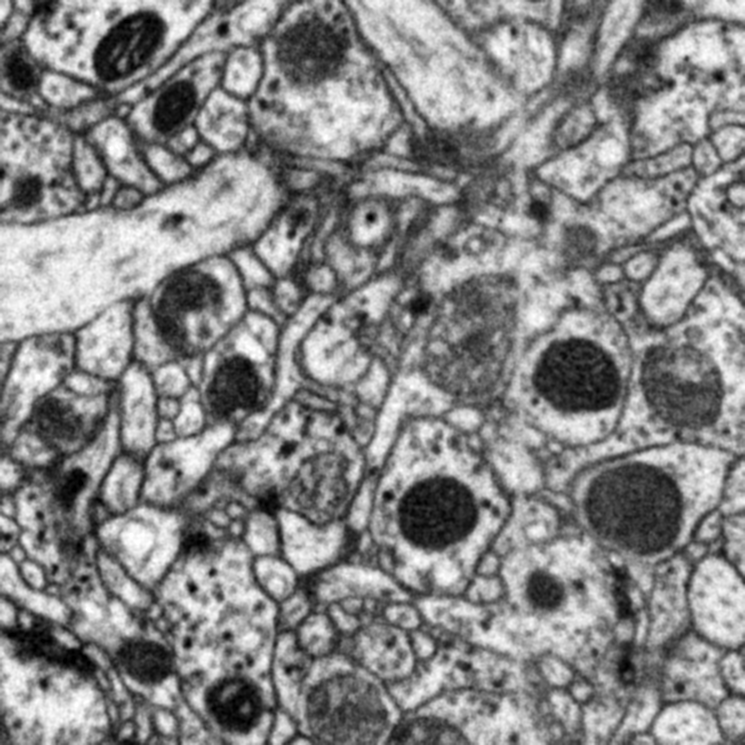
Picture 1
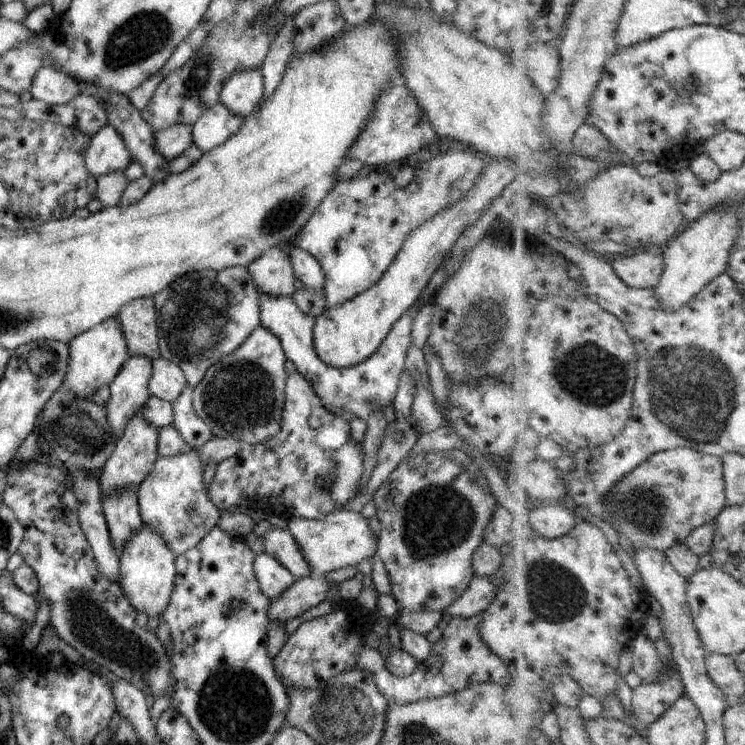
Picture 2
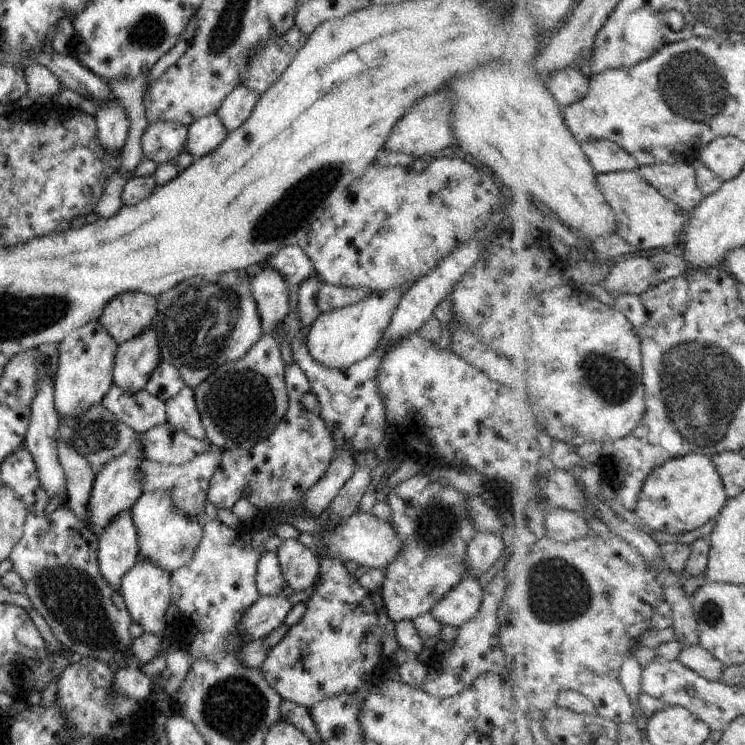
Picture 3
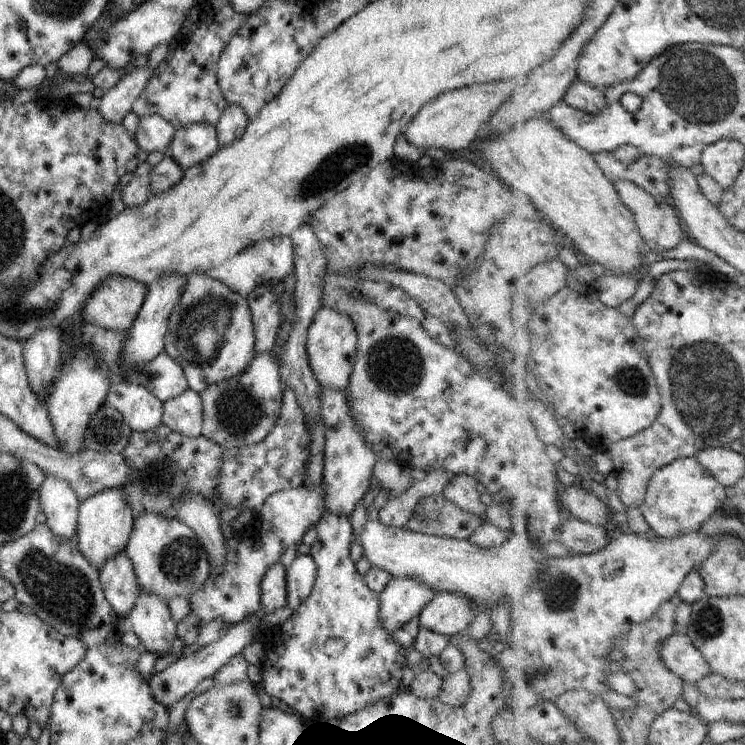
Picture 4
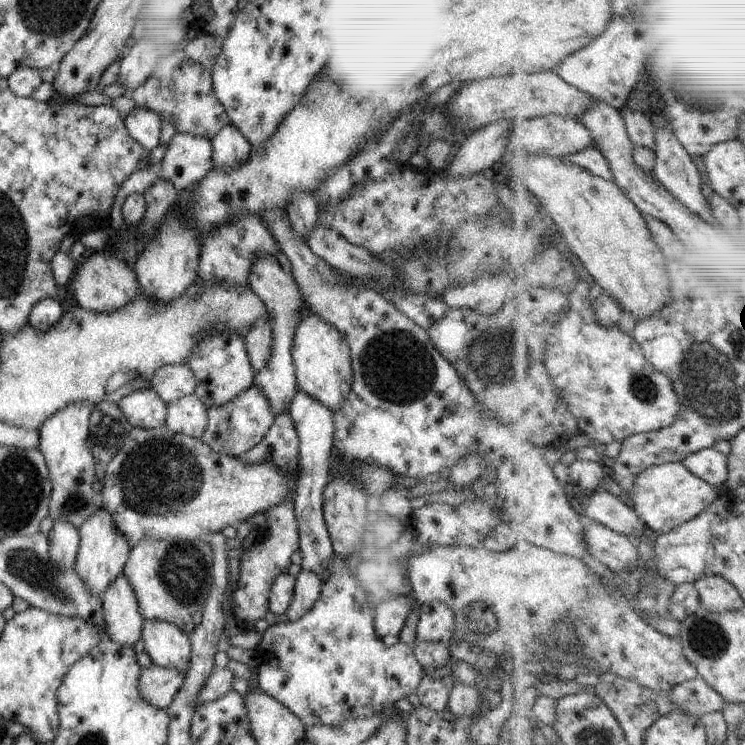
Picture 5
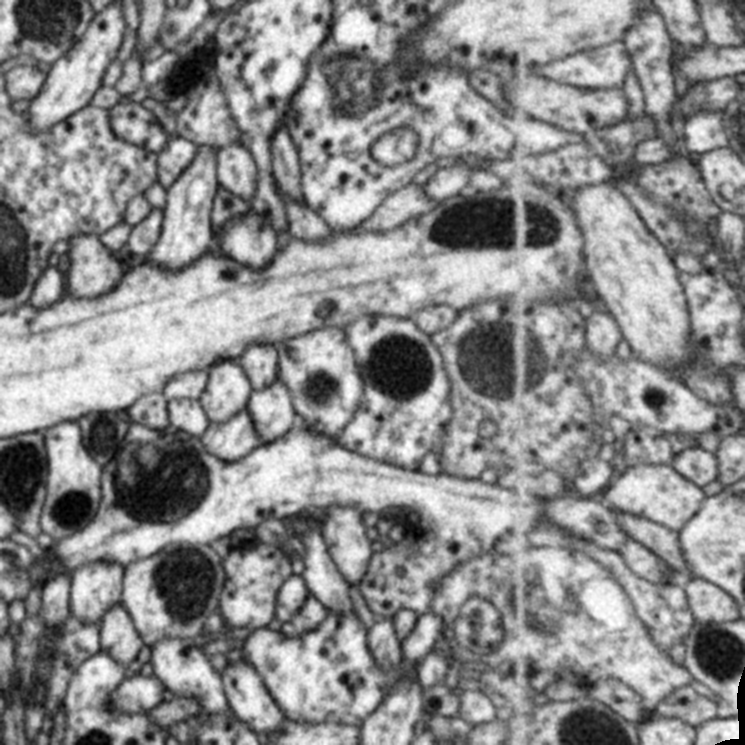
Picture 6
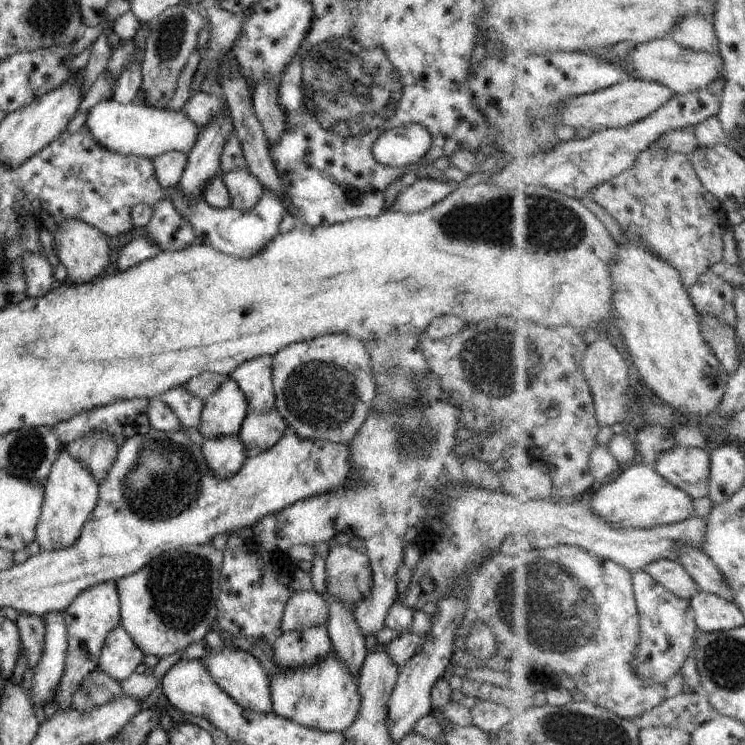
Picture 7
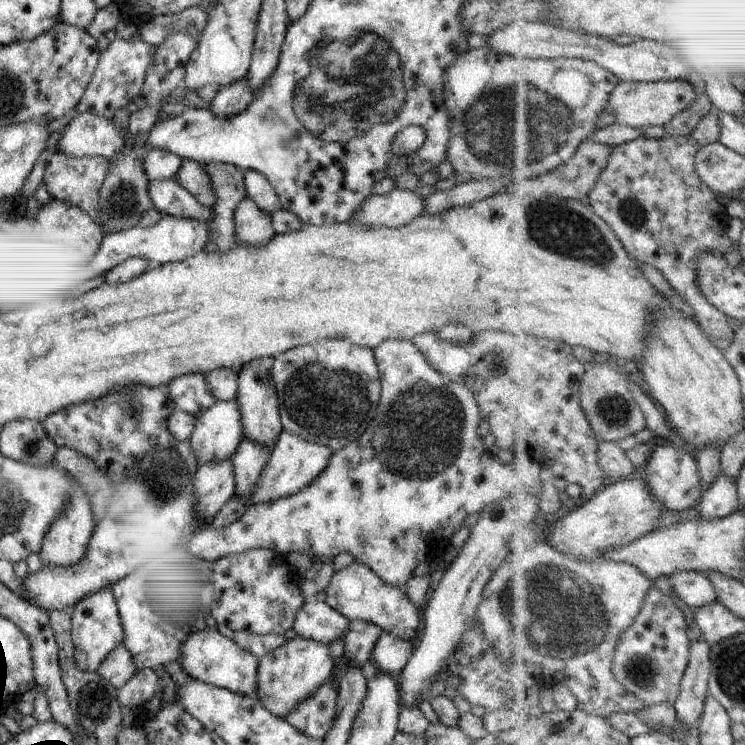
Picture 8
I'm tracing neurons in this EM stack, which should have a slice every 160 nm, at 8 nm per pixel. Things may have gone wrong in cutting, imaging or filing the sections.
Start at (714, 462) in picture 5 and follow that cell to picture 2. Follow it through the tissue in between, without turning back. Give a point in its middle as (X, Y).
(744, 477)

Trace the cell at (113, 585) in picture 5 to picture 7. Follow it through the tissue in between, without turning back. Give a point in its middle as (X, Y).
(120, 657)

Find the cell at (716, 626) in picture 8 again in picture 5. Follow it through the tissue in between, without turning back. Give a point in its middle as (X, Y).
(717, 595)

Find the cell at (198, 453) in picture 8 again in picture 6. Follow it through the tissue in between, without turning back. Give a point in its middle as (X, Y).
(228, 389)

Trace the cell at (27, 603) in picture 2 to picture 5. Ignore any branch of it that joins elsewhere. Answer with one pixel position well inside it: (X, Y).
(18, 675)

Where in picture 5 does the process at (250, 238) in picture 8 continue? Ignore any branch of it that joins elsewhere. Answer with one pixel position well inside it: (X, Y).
(230, 149)

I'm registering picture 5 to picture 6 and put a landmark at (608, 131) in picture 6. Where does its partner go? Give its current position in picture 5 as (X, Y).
(608, 131)

